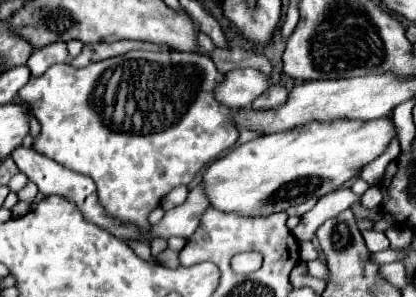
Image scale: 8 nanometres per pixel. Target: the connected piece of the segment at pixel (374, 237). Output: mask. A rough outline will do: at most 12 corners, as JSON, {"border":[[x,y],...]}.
{"border":[[371,228],[362,236],[370,253],[389,248],[383,232]]}

